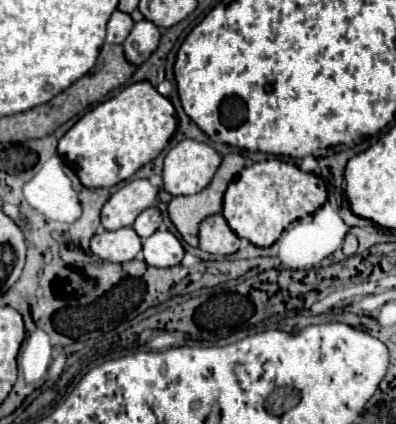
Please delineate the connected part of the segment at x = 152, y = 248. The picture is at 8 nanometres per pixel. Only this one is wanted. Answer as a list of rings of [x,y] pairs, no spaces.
[[[168,229],[156,231],[144,241],[144,259],[152,267],[174,267],[182,261],[184,247]]]

